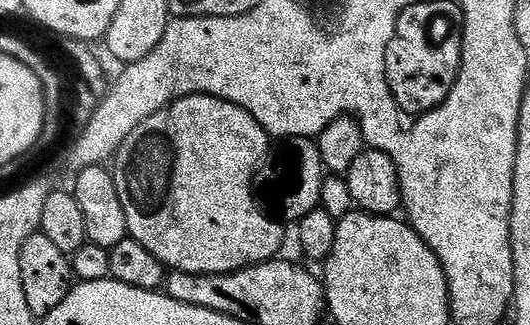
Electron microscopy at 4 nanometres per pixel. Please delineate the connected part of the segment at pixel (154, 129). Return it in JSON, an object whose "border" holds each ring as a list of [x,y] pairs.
{"border":[[[194,94],[191,98],[183,98],[179,102],[171,103],[161,112],[149,116],[149,120],[140,122],[137,129],[127,137],[125,144],[121,144],[119,153],[113,159],[117,194],[128,221],[128,235],[138,240],[145,248],[149,248],[149,252],[153,252],[153,256],[157,256],[157,260],[161,260],[168,271],[180,270],[186,274],[232,274],[247,266],[256,266],[262,262],[272,261],[278,255],[275,253],[283,246],[285,226],[284,223],[272,218],[255,201],[253,185],[255,172],[259,169],[263,159],[267,157],[268,149],[269,135],[267,131],[261,128],[261,124],[257,124],[257,120],[253,120],[253,116],[249,116],[249,112],[245,112],[245,108],[241,108],[237,104],[229,104],[225,100],[214,98],[208,94]]]}

